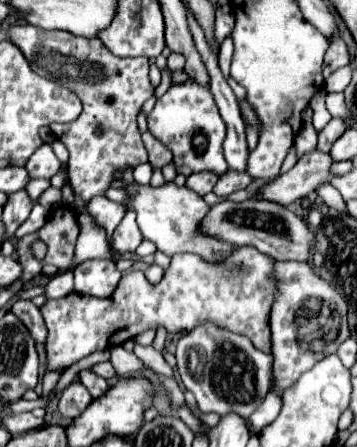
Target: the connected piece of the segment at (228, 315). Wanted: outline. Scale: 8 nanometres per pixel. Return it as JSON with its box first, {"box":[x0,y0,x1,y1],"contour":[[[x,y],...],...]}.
{"box":[41,246,275,372],"contour":[[[237,246],[233,256],[225,264],[209,264],[201,260],[197,254],[177,254],[171,258],[171,266],[165,272],[163,280],[159,284],[149,284],[143,272],[127,272],[121,276],[121,282],[113,296],[109,298],[91,298],[91,296],[81,296],[81,294],[69,294],[63,300],[49,300],[43,308],[41,314],[47,324],[47,370],[63,372],[83,360],[85,356],[103,350],[103,346],[111,346],[111,338],[115,338],[115,346],[123,344],[137,334],[157,328],[159,324],[167,328],[167,332],[183,332],[191,330],[197,324],[211,320],[219,324],[221,328],[227,328],[231,332],[245,334],[251,338],[251,342],[263,350],[271,352],[271,330],[269,330],[269,312],[271,304],[275,298],[275,282],[271,278],[273,272],[273,260],[267,254],[261,254],[253,246]]]}

